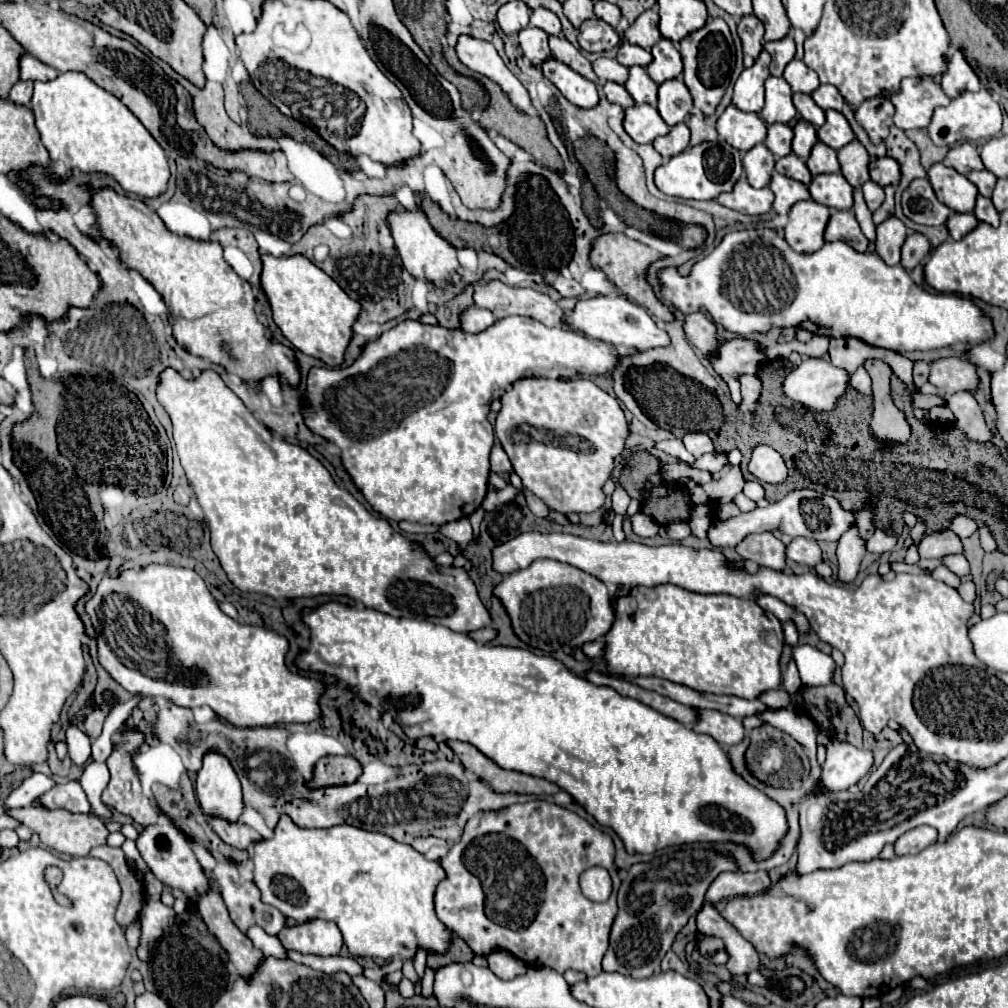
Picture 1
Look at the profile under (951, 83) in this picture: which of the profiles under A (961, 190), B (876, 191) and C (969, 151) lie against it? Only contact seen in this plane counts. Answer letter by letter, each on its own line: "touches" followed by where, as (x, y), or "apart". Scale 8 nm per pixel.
A: apart
B: apart
C: apart

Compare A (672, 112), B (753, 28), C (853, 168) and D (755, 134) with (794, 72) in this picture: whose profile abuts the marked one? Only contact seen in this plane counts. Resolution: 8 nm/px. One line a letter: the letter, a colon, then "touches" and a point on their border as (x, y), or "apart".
A: apart
B: apart
C: apart
D: apart

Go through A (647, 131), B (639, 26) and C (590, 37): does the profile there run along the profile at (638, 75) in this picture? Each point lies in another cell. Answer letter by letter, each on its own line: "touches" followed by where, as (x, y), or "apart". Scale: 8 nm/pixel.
A: touches (646, 103)
B: apart
C: apart

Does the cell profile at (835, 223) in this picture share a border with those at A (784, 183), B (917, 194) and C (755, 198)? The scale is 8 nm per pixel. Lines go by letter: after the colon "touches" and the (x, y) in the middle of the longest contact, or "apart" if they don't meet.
A: apart
B: apart
C: apart

